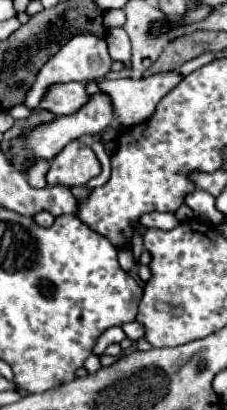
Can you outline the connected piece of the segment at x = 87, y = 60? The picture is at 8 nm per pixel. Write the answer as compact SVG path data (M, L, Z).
M81 34L81 36L73 36L39 72L37 80L27 88L25 92L25 100L23 104L27 108L37 108L39 100L45 94L45 86L49 86L49 82L89 82L89 80L99 80L105 78L111 72L111 56L107 50L107 40L103 36L97 34Z

